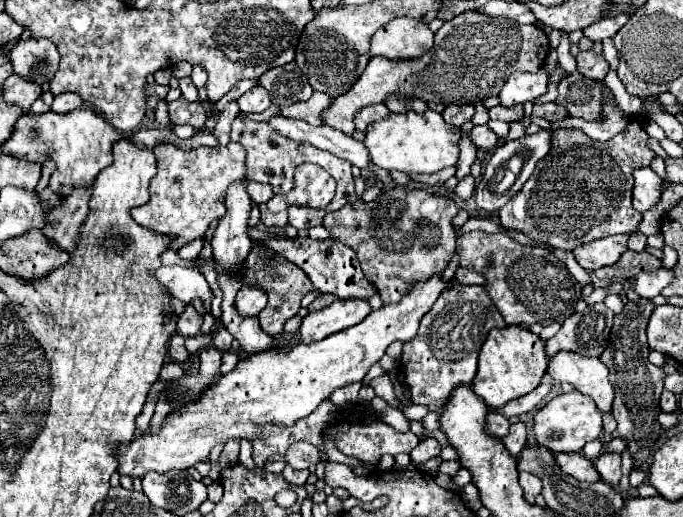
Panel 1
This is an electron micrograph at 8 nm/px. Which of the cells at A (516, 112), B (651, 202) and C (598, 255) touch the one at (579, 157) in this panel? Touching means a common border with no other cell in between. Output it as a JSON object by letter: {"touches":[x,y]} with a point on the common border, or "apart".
{"A":"apart","B":{"touches":[632,189]},"C":{"touches":[599,238]}}

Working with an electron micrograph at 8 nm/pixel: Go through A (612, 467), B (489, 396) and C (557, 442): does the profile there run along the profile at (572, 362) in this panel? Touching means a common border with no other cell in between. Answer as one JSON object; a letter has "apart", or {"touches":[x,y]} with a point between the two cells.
{"A":"apart","B":{"touches":[547,364]},"C":{"touches":[591,399]}}

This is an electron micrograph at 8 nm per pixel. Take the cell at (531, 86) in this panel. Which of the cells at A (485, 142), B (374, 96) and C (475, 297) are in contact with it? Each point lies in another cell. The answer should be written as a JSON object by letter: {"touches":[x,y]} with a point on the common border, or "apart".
{"A":"apart","B":{"touches":[515,72]},"C":"apart"}

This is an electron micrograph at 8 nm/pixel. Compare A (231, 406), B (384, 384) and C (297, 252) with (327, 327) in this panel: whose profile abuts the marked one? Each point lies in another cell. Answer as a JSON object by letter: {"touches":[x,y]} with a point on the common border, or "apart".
{"A":{"touches":[335,333]},"B":"apart","C":{"touches":[353,298]}}

